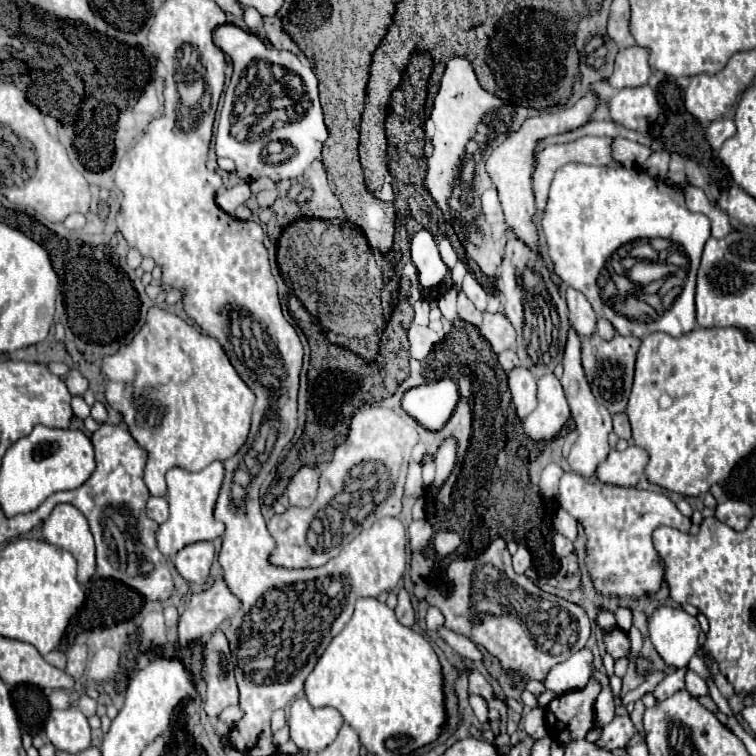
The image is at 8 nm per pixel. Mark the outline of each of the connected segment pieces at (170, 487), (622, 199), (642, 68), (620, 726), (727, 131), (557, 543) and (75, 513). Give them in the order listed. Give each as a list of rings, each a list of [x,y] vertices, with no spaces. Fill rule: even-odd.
[[[213,461],[201,471],[187,471],[173,467],[165,475],[167,479],[167,501],[169,501],[169,519],[159,525],[155,539],[157,547],[165,557],[173,557],[183,545],[195,541],[213,541],[223,535],[225,525],[213,519],[213,507],[223,481],[223,463]]]
[[[581,163],[563,165],[551,183],[547,207],[541,219],[541,229],[547,239],[547,255],[555,263],[555,271],[561,281],[587,295],[595,313],[613,323],[619,335],[645,337],[655,331],[665,331],[673,337],[689,333],[696,323],[695,288],[696,277],[703,253],[703,245],[711,235],[711,223],[703,213],[691,213],[685,207],[685,197],[665,181],[655,181],[643,169],[625,167],[593,167]],[[663,237],[683,245],[689,255],[687,279],[681,295],[671,307],[651,323],[635,323],[625,315],[613,311],[603,299],[597,285],[597,277],[605,267],[611,253],[621,245],[635,239]]]
[[[643,47],[621,49],[615,59],[615,71],[611,77],[603,79],[611,87],[643,87],[649,81],[649,53]]]
[[[617,715],[609,725],[603,727],[603,735],[597,741],[597,745],[607,749],[607,751],[625,749],[635,735],[637,735],[637,729],[635,729],[635,723],[631,721],[631,717],[629,715]]]
[[[729,117],[717,119],[717,121],[713,121],[713,123],[707,127],[707,133],[705,133],[705,135],[707,135],[707,141],[709,141],[711,149],[713,149],[713,151],[719,151],[721,145],[723,145],[729,137],[735,135],[735,121],[729,119]]]
[[[553,531],[553,547],[555,547],[557,557],[567,557],[567,555],[571,555],[575,551],[573,543],[569,539],[565,539],[563,535],[559,535],[557,531]]]
[[[57,505],[49,519],[43,523],[43,535],[51,545],[57,545],[73,553],[73,557],[77,559],[77,579],[85,585],[95,573],[95,541],[85,515],[79,513],[79,509],[75,509],[73,505]]]

